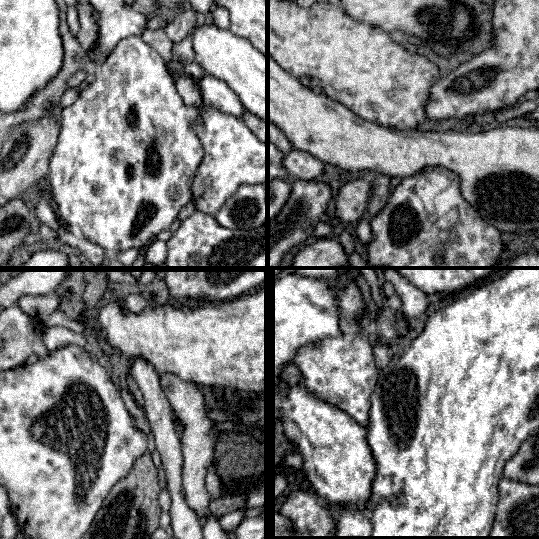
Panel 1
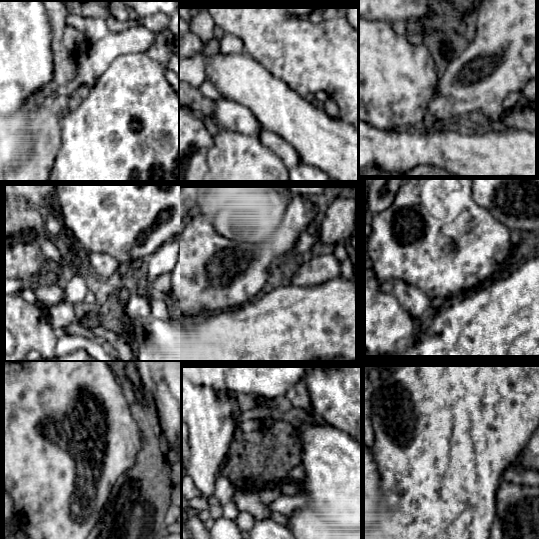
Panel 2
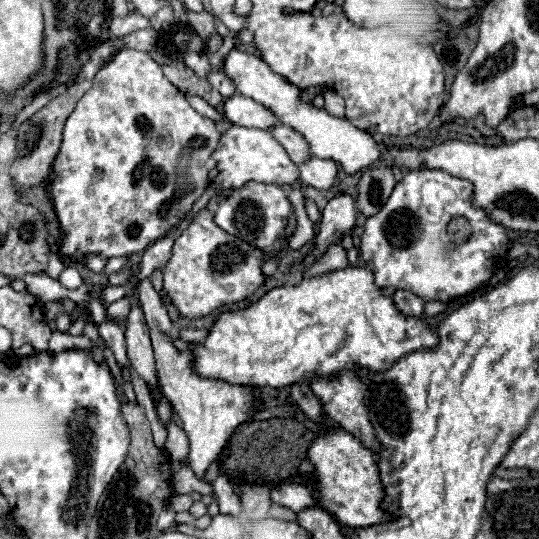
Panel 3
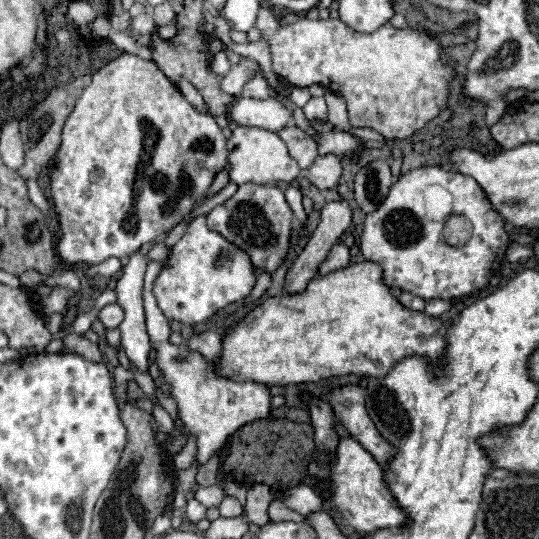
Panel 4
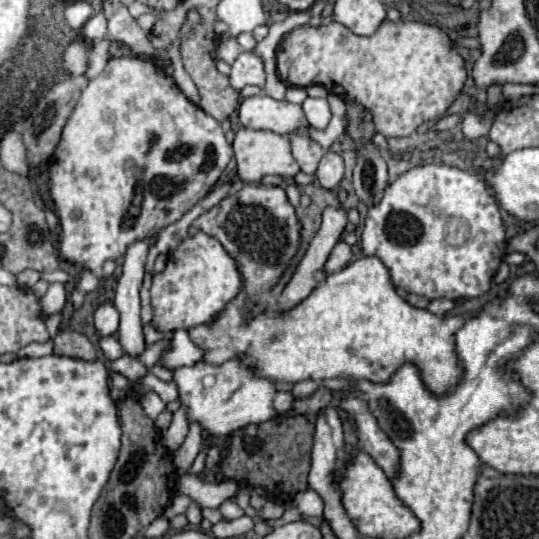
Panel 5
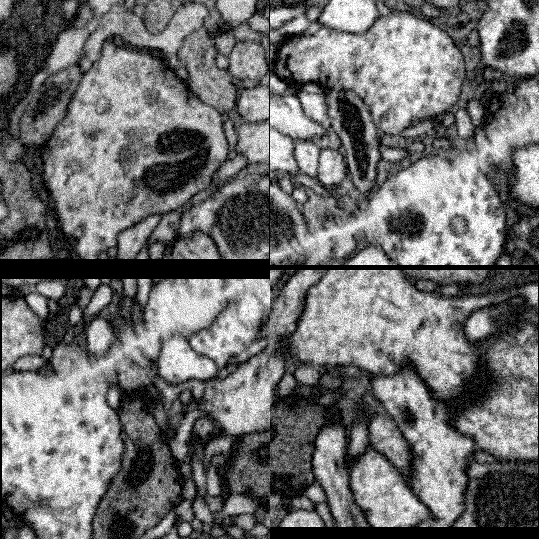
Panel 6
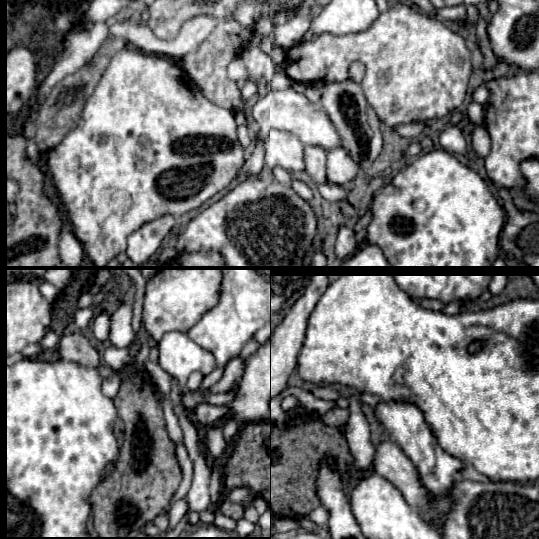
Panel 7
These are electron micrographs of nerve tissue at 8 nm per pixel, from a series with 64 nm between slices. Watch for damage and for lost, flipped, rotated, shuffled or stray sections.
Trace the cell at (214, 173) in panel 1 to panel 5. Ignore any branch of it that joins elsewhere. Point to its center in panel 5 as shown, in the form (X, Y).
(258, 153)

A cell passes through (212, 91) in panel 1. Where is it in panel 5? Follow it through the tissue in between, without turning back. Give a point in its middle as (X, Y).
(261, 112)

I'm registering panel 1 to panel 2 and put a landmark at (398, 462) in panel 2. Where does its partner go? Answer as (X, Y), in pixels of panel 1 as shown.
(399, 453)

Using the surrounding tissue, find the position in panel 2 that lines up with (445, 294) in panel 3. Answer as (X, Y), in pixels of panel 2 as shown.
(451, 289)

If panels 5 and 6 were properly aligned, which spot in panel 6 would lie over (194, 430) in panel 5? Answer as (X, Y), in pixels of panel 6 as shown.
(200, 437)

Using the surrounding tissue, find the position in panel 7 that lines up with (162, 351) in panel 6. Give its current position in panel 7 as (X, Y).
(163, 342)

